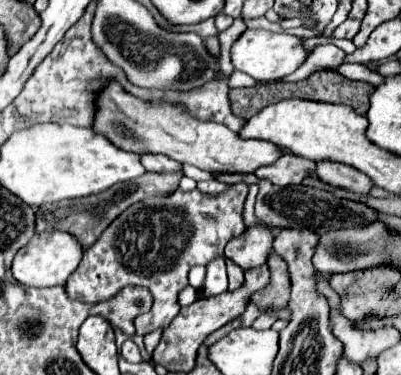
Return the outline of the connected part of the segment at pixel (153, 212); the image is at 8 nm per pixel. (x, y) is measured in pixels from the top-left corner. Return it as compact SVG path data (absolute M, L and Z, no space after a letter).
M237 183L221 195L203 195L197 189L185 193L177 189L167 197L151 197L147 201L131 205L101 233L101 237L91 247L83 249L83 259L79 267L69 275L65 283L67 295L83 303L101 303L113 299L127 285L147 287L149 293L153 295L153 307L133 321L135 335L145 336L157 327L167 327L173 321L173 317L181 311L179 291L189 285L187 279L189 269L193 265L207 265L213 259L223 257L227 241L245 231L245 223L241 219L245 197L247 197L247 185Z

